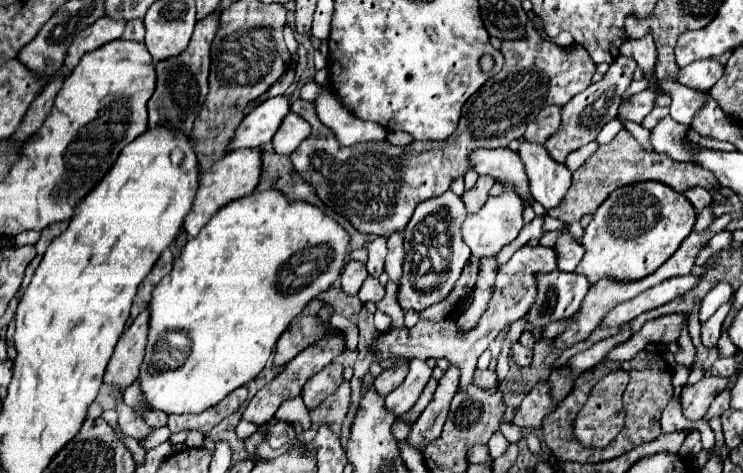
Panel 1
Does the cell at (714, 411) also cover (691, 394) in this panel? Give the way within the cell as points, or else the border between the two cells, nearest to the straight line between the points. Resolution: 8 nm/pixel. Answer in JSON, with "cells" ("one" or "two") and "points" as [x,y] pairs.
{"cells":"two","points":[[703,419],[712,401],[728,388]]}

